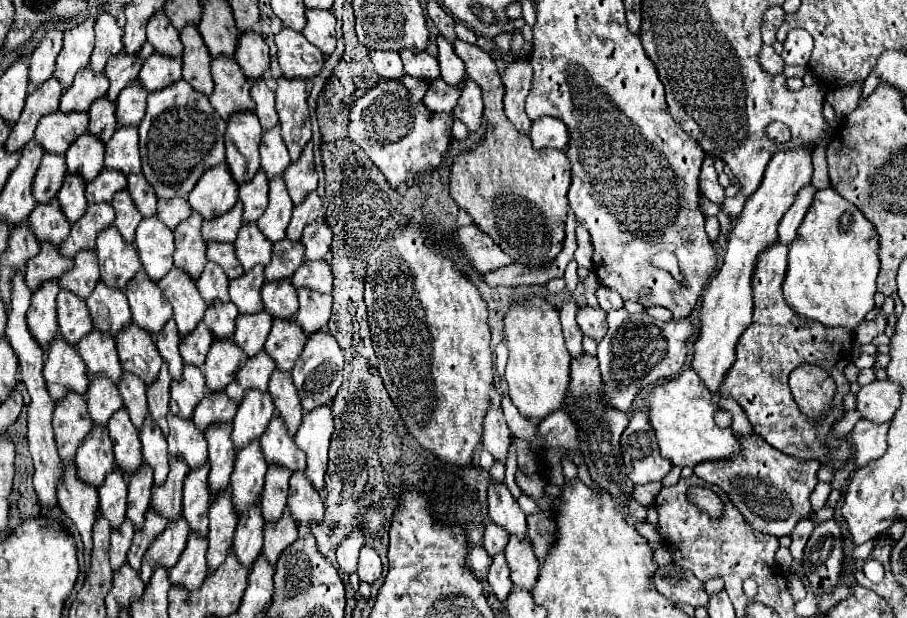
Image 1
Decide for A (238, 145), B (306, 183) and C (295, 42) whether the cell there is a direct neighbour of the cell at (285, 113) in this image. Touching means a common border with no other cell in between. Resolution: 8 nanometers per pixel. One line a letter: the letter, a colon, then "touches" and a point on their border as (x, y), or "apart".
A: apart
B: touches (301, 153)
C: touches (293, 78)

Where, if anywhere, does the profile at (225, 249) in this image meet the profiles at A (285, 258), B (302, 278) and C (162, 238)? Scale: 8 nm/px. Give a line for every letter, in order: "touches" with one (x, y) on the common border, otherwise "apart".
A: apart
B: apart
C: apart

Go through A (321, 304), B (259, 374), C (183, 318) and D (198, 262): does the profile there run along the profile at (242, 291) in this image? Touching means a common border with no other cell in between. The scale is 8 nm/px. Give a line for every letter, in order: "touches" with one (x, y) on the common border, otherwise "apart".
A: apart
B: apart
C: apart
D: apart

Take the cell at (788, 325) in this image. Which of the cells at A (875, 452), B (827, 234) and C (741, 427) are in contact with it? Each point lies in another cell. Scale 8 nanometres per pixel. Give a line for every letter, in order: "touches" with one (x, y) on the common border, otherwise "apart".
A: touches (851, 448)
B: touches (796, 311)
C: touches (742, 410)

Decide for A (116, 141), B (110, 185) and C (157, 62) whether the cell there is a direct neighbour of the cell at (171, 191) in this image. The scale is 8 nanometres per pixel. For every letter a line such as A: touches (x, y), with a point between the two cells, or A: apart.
A: touches (139, 150)
B: apart
C: touches (165, 86)

